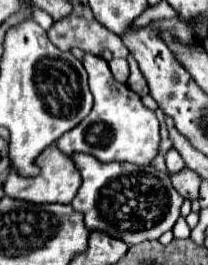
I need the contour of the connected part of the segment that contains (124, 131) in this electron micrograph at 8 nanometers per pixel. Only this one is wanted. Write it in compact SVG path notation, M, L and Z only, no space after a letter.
M84 53L84 67L88 71L90 91L94 93L92 113L80 125L76 125L76 129L70 129L60 139L56 139L54 145L68 155L74 151L94 155L100 161L128 161L136 165L150 165L160 143L160 123L156 119L156 113L146 109L140 97L128 85L118 83L112 77L110 67L102 57Z

